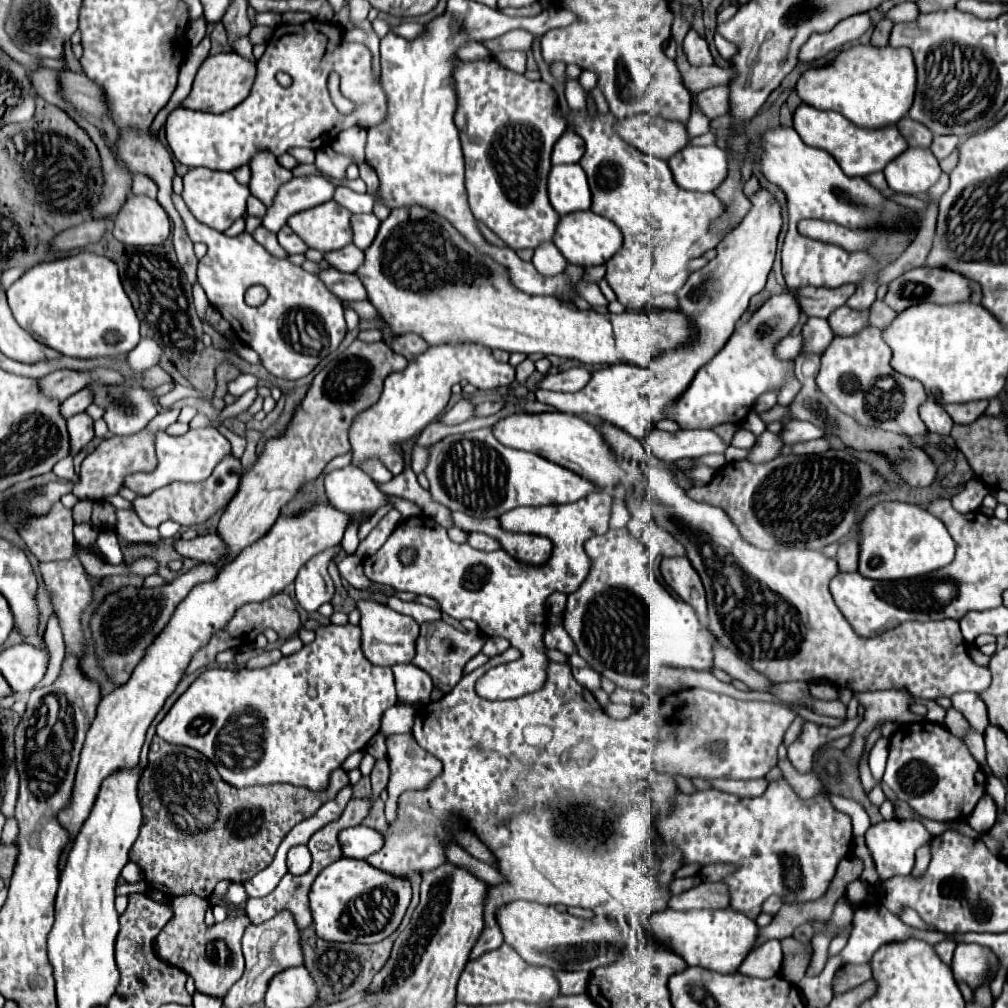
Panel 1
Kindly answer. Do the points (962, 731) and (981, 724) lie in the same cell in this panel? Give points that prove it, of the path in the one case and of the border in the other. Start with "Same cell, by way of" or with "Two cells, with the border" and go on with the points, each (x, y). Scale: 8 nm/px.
Two cells, with the border (952, 707), (954, 707), (954, 709), (957, 709), (957, 711), (960, 711), (967, 718), (967, 721), (969, 721), (972, 728)

